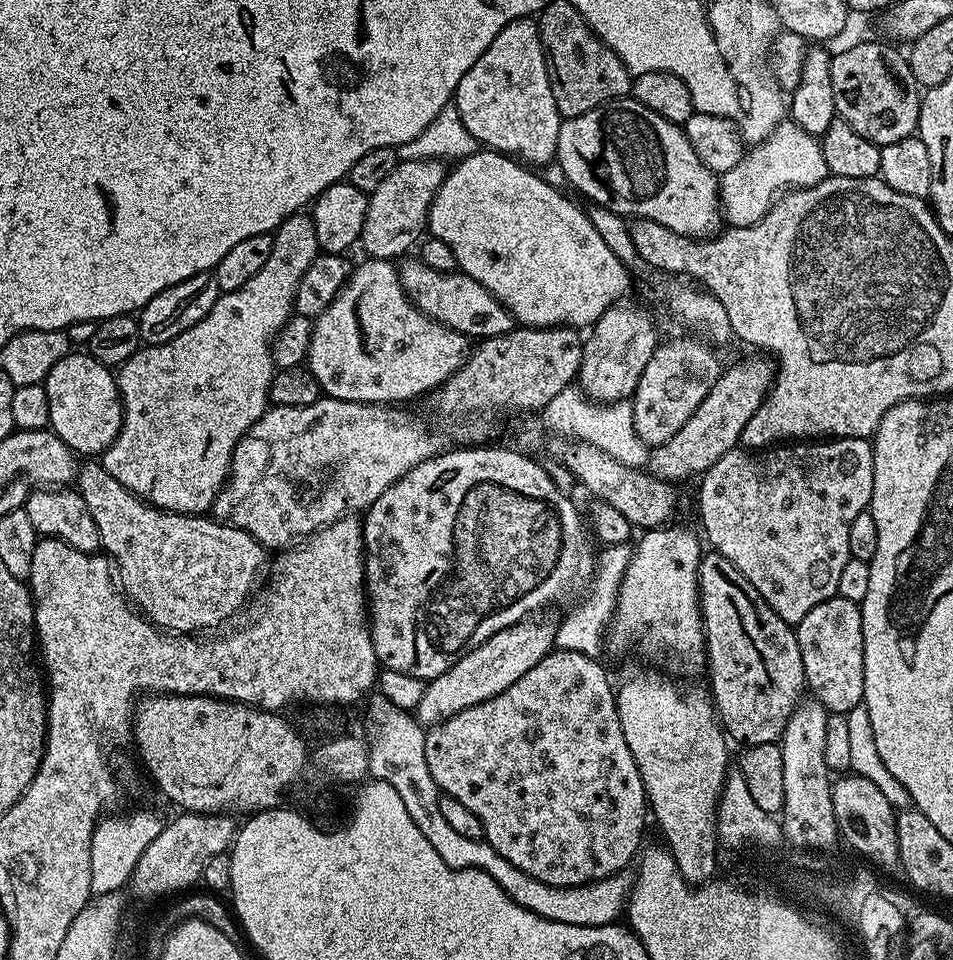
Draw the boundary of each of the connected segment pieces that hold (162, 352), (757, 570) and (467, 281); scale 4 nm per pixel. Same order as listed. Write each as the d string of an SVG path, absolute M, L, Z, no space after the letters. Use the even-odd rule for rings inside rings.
M297 214L286 217L276 227L272 236L272 249L270 250L270 258L266 258L266 266L262 266L262 270L258 270L258 274L254 274L254 278L250 278L250 282L246 282L246 286L238 286L238 290L233 292L221 292L212 309L201 320L194 322L194 326L182 330L182 334L170 338L170 342L140 347L126 363L119 365L115 377L116 385L120 388L120 400L124 404L124 424L120 428L118 438L114 438L114 442L102 454L102 463L110 474L110 478L122 482L122 486L126 486L126 490L130 490L147 504L153 504L155 508L160 508L164 512L204 514L211 509L218 494L224 489L224 482L227 480L229 472L232 471L232 455L236 444L251 432L254 422L258 422L258 418L262 418L262 414L267 412L270 407L268 391L274 375L272 345L276 343L276 337L284 329L284 325L292 319L296 307L296 291L298 284L302 282L302 274L306 274L306 270L310 270L310 262L314 262L314 258L318 255L321 255L321 250L318 246L318 233L314 230L311 215Z
M846 436L846 437L843 437L843 438L828 438L828 439L825 439L825 440L824 440L824 441L823 441L823 442L788 442L788 443L785 443L785 444L784 444L784 445L783 445L783 446L769 446L769 447L767 447L767 448L765 448L765 449L763 449L763 450L749 450L749 449L747 449L747 448L745 448L745 447L743 447L743 446L737 446L737 447L735 447L735 448L733 448L733 449L732 449L732 451L730 451L730 452L727 452L727 453L726 453L726 454L722 454L722 458L718 458L718 462L714 462L714 466L710 466L710 470L709 470L709 471L708 471L708 472L706 472L706 473L704 473L704 475L703 475L703 477L702 477L702 479L701 479L701 480L700 480L700 481L699 481L699 484L700 484L700 524L701 524L701 525L700 525L700 524L699 524L699 527L700 527L700 528L701 528L701 529L702 529L702 532L703 532L703 528L702 528L702 527L704 527L704 532L705 532L705 533L704 533L704 532L703 532L703 535L704 535L704 536L705 536L705 537L706 537L706 540L707 540L707 536L706 536L706 535L708 535L708 540L709 540L709 542L710 542L710 543L712 543L712 545L711 545L711 547L712 547L712 548L713 548L713 549L715 549L715 551L717 551L717 552L721 552L721 553L722 553L722 554L723 554L723 555L724 555L724 557L725 557L725 558L727 558L727 560L729 560L729 561L730 561L730 562L734 562L734 566L735 566L735 567L736 567L736 569L737 569L737 570L739 570L739 571L740 571L740 572L741 572L741 573L742 573L742 575L744 575L744 576L745 576L745 578L747 578L747 579L748 579L748 580L749 580L749 582L750 582L750 583L752 583L752 585L753 585L753 586L754 586L754 590L758 590L758 594L762 594L762 598L766 598L766 602L767 602L767 603L768 603L768 604L769 604L769 605L770 605L770 607L771 607L771 608L772 608L772 609L773 609L773 610L775 610L775 611L776 611L776 613L777 613L777 614L778 614L778 618L782 618L782 619L783 619L783 620L784 620L784 621L786 621L786 623L788 623L788 624L791 624L791 625L793 625L793 626L795 626L795 625L797 625L797 624L800 624L800 623L801 623L801 622L802 622L802 618L806 618L806 614L810 614L810 610L814 610L814 606L818 606L818 605L819 605L819 604L821 604L821 603L822 603L822 602L826 602L826 601L827 601L827 600L829 600L829 599L830 599L830 598L831 598L831 597L832 597L832 596L834 596L834 595L836 595L836 591L837 591L837 590L838 590L838 577L840 577L840 575L842 575L842 569L843 569L843 568L844 568L844 567L846 567L846 562L847 562L847 561L848 561L848 560L851 560L851 559L852 559L852 555L851 555L851 554L850 554L850 526L851 526L851 524L853 524L853 523L854 523L854 518L858 518L858 514L862 514L862 513L863 513L863 512L865 512L865 510L866 510L866 509L867 509L867 508L868 508L868 507L869 507L869 505L871 505L871 502L872 502L872 491L873 491L873 490L874 490L874 458L873 458L873 457L872 457L872 445L871 445L871 443L869 443L869 441L868 441L868 440L867 440L867 439L863 439L863 440L859 440L859 439L858 439L858 438L854 438L854 437L853 437L853 436Z
M420 258L407 260L403 261L404 265L399 265L400 281L410 302L423 316L428 316L438 321L442 327L460 332L469 338L504 335L514 328L513 318L506 306L502 306L498 298L494 298L494 294L490 294L490 290L482 286L482 282L459 270L440 271L431 268Z

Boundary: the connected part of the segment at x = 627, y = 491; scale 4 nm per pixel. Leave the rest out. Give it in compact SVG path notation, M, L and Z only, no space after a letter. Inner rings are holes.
M579 442L569 445L564 456L562 455L562 462L575 474L579 487L593 492L603 503L614 506L614 510L618 510L622 518L631 522L633 529L662 528L671 521L668 519L676 512L675 483L660 480L642 470L628 468L622 462L610 458L610 454L598 450L598 446Z

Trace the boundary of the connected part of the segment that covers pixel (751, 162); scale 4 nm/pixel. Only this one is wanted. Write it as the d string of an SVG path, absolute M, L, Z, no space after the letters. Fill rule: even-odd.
M785 120L762 143L753 145L734 169L721 175L720 204L723 219L733 228L755 225L782 193L817 185L829 174L819 139L791 120Z

